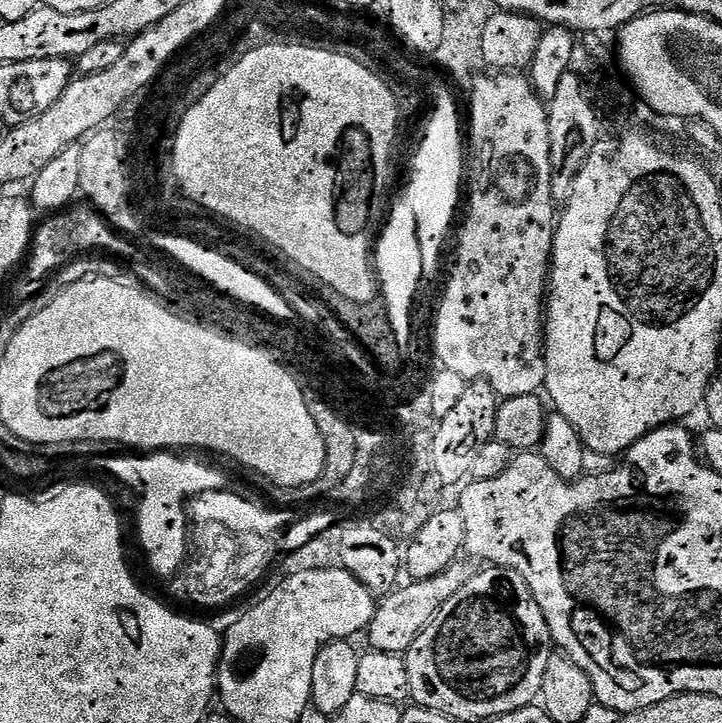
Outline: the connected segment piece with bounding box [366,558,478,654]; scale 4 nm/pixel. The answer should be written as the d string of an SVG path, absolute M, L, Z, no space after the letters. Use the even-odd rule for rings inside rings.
M458 558L446 571L434 578L408 582L405 588L400 586L389 591L377 603L374 618L366 629L366 637L368 636L369 642L372 643L369 645L377 652L407 653L408 647L415 642L418 634L422 634L434 614L438 614L438 610L442 610L442 606L446 606L446 602L450 602L450 598L454 598L454 594L458 594L458 590L462 590L462 586L466 586L466 582L470 582L470 578L476 575L477 565L467 562L472 563L467 559Z

